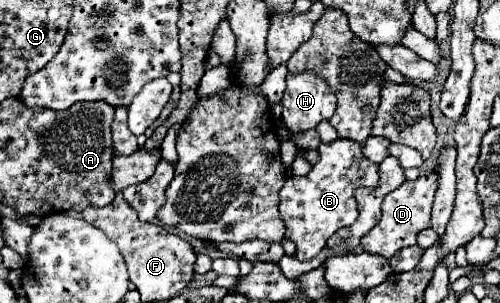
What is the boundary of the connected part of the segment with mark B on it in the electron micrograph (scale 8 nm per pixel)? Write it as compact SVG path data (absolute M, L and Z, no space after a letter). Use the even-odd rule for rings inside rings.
M348 139L320 143L320 161L304 177L288 177L280 189L280 217L286 223L286 237L296 243L298 261L316 257L316 245L326 245L326 239L340 227L348 227L358 219L356 189L378 187L380 165L362 153L362 145Z

